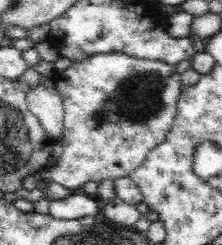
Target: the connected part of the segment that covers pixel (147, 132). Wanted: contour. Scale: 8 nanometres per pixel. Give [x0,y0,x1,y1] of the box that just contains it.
[23,53,183,192]

